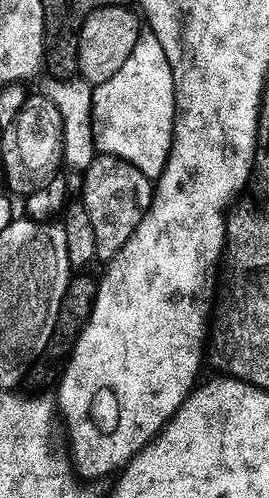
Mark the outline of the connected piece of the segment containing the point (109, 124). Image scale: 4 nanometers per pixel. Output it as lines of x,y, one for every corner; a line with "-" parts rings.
149,28
144,29
128,56
122,61
122,68
117,76
96,87
95,101
92,104
92,126
96,147
104,154
127,160
154,182
157,182
166,170
177,133
178,94
182,82
177,70
183,70
186,64
183,48
178,44
172,48
167,48

